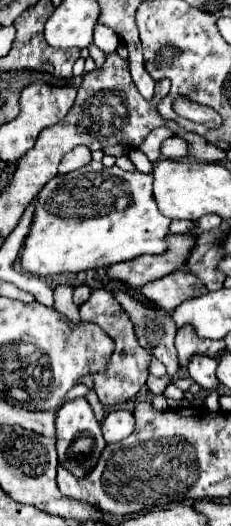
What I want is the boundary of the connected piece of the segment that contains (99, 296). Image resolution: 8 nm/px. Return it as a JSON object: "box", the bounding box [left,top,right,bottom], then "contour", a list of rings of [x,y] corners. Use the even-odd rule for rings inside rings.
{"box":[80,289,152,407],"contour":[[[94,289],[90,293],[90,299],[84,305],[80,305],[80,317],[82,317],[82,321],[92,321],[98,327],[102,327],[116,343],[116,349],[112,351],[112,359],[110,359],[108,367],[104,367],[104,371],[98,371],[94,375],[94,387],[96,387],[100,403],[104,407],[112,407],[112,405],[128,401],[130,397],[134,397],[144,387],[146,377],[148,377],[148,365],[152,361],[148,351],[144,351],[138,345],[130,317],[120,307],[120,303],[114,299],[114,295],[106,289]]]}

